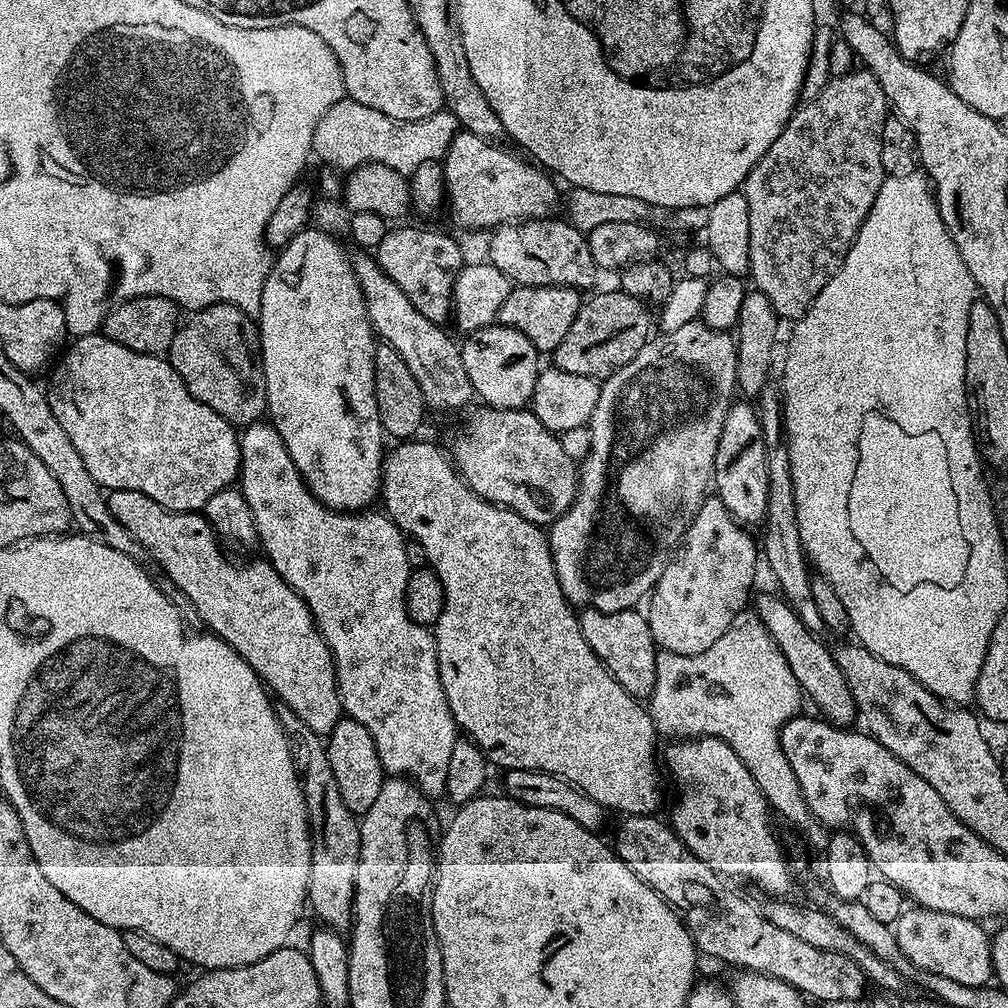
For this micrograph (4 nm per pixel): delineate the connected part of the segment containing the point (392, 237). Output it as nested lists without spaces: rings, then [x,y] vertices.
[[[393,227],[374,249],[374,255],[390,282],[394,282],[394,286],[398,286],[398,290],[410,298],[414,310],[418,310],[422,318],[430,318],[430,322],[441,326],[447,325],[447,320],[449,323],[454,282],[466,263],[466,257],[450,237],[431,232],[428,228]]]

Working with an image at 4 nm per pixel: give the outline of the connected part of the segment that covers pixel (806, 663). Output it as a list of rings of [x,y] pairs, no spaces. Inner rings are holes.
[[[764,592],[760,597],[755,597],[755,619],[772,635],[772,641],[778,646],[782,658],[786,658],[788,672],[794,674],[797,689],[805,697],[808,695],[812,699],[813,706],[817,708],[815,711],[829,724],[836,728],[855,725],[852,723],[857,723],[858,717],[854,694],[850,694],[850,686],[846,686],[846,678],[842,678],[842,670],[838,670],[838,662],[832,656],[832,648],[824,645],[816,637],[817,633],[800,621],[798,614],[794,614],[794,610],[784,601],[783,596],[772,592]]]

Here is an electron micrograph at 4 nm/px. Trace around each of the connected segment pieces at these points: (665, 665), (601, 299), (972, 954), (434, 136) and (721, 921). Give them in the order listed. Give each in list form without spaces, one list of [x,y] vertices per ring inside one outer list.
[[[657,651],[656,685],[650,697],[650,711],[661,737],[704,736],[704,656],[702,654],[679,656],[673,652]]]
[[[619,290],[600,292],[581,303],[574,323],[566,330],[566,338],[558,342],[554,353],[555,367],[566,374],[574,374],[582,378],[590,378],[603,382],[613,376],[618,369],[626,366],[638,350],[648,343],[648,311],[649,305],[637,296],[631,296]]]
[[[919,906],[905,907],[894,925],[898,946],[913,969],[938,974],[953,982],[962,982],[962,986],[975,988],[984,988],[994,976],[990,932],[984,928],[987,927],[981,921]]]
[[[341,98],[332,101],[332,105],[324,109],[318,126],[314,126],[312,151],[315,159],[329,164],[332,167],[329,169],[344,174],[363,164],[381,164],[390,166],[390,170],[398,170],[398,174],[411,177],[412,172],[422,166],[422,162],[443,161],[450,142],[459,131],[460,124],[454,114],[447,110],[430,114],[430,118],[395,120],[382,114],[382,110],[370,110],[370,106],[362,106],[362,102]]]
[[[645,814],[642,816],[624,816],[621,824],[616,828],[616,844],[614,843],[614,851],[616,857],[622,862],[626,862],[626,866],[630,866],[630,870],[634,870],[634,874],[638,874],[638,878],[642,878],[642,882],[646,882],[646,886],[650,886],[675,912],[679,912],[680,919],[688,927],[690,938],[696,944],[697,953],[713,956],[716,960],[721,960],[724,964],[733,964],[733,969],[747,970],[749,972],[761,972],[767,976],[778,978],[782,982],[786,982],[797,988],[798,991],[804,993],[805,997],[811,998],[813,1001],[825,1000],[828,1006],[835,1006],[839,1000],[863,1001],[864,987],[869,987],[870,981],[864,976],[862,970],[858,966],[858,962],[852,962],[850,958],[846,958],[846,954],[834,954],[830,950],[818,950],[818,946],[810,946],[810,942],[802,942],[802,938],[794,938],[794,934],[788,933],[787,930],[778,930],[778,926],[774,926],[774,922],[770,922],[763,914],[759,907],[756,908],[744,896],[739,896],[734,889],[728,888],[729,881],[725,877],[718,875],[710,866],[706,866],[706,862],[702,862],[702,858],[698,858],[694,854],[690,854],[688,847],[678,838],[678,834],[667,823],[664,824],[659,820],[659,815]]]

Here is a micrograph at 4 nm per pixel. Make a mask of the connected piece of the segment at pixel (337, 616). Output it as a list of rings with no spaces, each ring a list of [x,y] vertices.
[[[257,422],[247,425],[239,433],[240,437],[240,475],[238,487],[246,502],[250,502],[250,510],[254,510],[254,526],[258,526],[259,547],[264,548],[263,555],[269,564],[278,570],[278,574],[292,589],[302,597],[310,614],[316,619],[318,630],[332,651],[332,659],[336,661],[336,685],[340,691],[340,707],[346,713],[347,719],[362,722],[366,730],[370,730],[370,738],[374,738],[374,746],[378,746],[378,758],[382,762],[385,773],[392,778],[407,778],[429,798],[444,796],[446,770],[450,766],[450,750],[454,750],[454,742],[458,738],[456,720],[452,717],[450,706],[446,702],[446,694],[442,690],[440,671],[438,670],[438,654],[436,653],[436,637],[429,629],[423,628],[418,622],[406,614],[406,582],[410,571],[406,560],[406,536],[388,515],[380,510],[365,510],[362,512],[335,512],[304,485],[304,480],[298,474],[298,466],[294,466],[294,458],[286,450],[278,430],[268,422]]]

